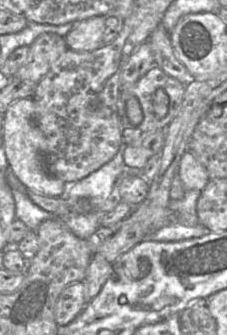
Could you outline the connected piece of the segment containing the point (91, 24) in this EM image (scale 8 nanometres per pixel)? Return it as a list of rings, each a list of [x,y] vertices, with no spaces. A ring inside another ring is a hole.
[[[93,16],[75,21],[65,36],[68,48],[74,51],[93,51],[103,45],[106,16]]]

